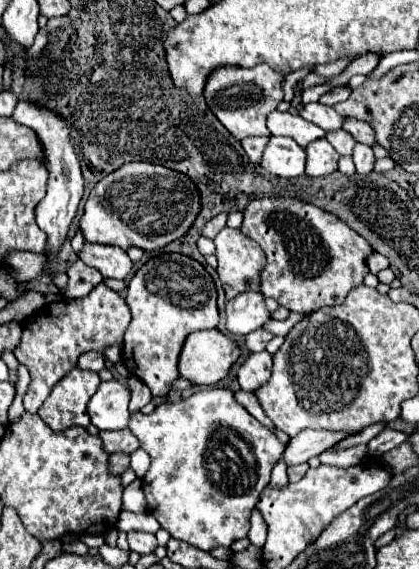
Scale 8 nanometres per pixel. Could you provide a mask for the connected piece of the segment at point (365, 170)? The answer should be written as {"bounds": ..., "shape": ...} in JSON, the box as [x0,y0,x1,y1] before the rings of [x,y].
{"bounds":[353,144,375,174],"shape":[[[355,144],[355,150],[353,150],[353,162],[355,162],[357,174],[369,174],[369,172],[373,170],[373,162],[375,162],[373,150],[367,148],[365,144]]]}

